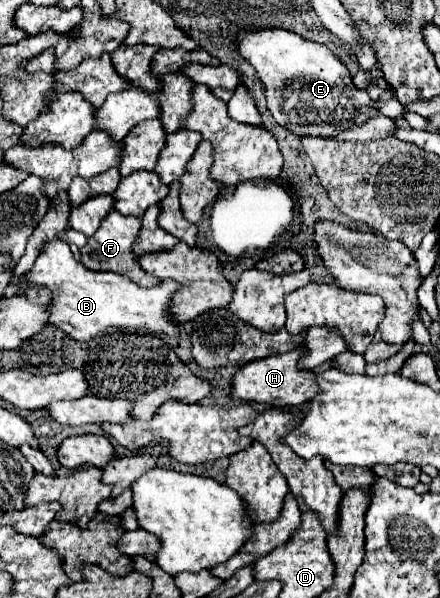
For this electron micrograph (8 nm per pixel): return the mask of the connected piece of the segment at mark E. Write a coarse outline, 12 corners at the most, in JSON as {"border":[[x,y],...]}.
{"border":[[245,32],[275,122],[335,138],[379,114],[327,44]]}

